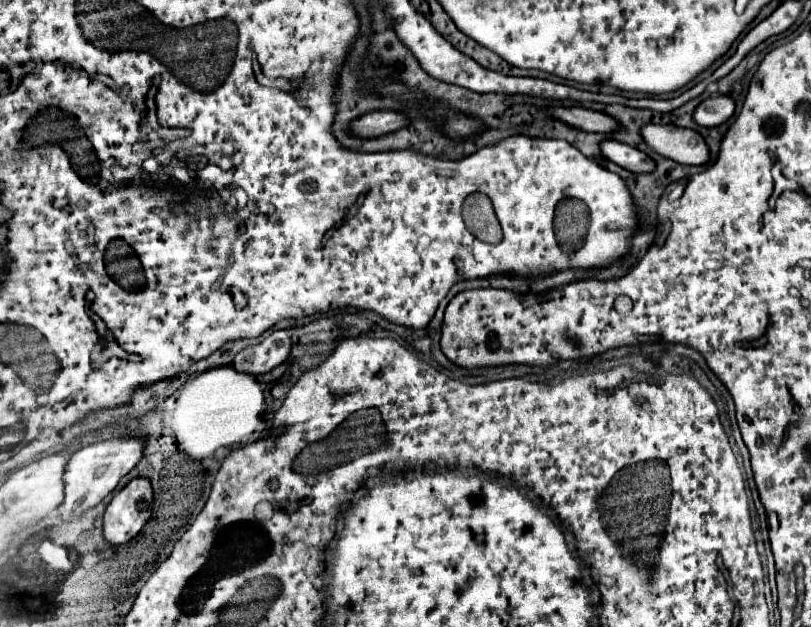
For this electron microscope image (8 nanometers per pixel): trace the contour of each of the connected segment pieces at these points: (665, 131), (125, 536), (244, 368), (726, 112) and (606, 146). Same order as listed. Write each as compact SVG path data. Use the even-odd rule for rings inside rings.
M648 124L644 126L642 136L652 150L678 164L702 166L710 160L710 150L696 130L672 124Z
M146 478L130 480L108 504L104 514L104 538L112 546L132 540L150 518L152 486Z
M286 330L272 332L264 342L248 346L234 358L234 368L248 374L268 374L280 366L292 350L292 340Z
M716 96L716 98L708 98L704 100L696 112L694 112L694 120L704 126L704 128L714 128L720 126L722 122L726 122L736 110L736 104L730 96Z
M616 140L602 142L602 154L608 160L616 162L618 166L622 166L630 172L636 172L636 174L650 174L656 168L656 162L650 156L646 156L638 148L632 148L628 144L622 144Z

